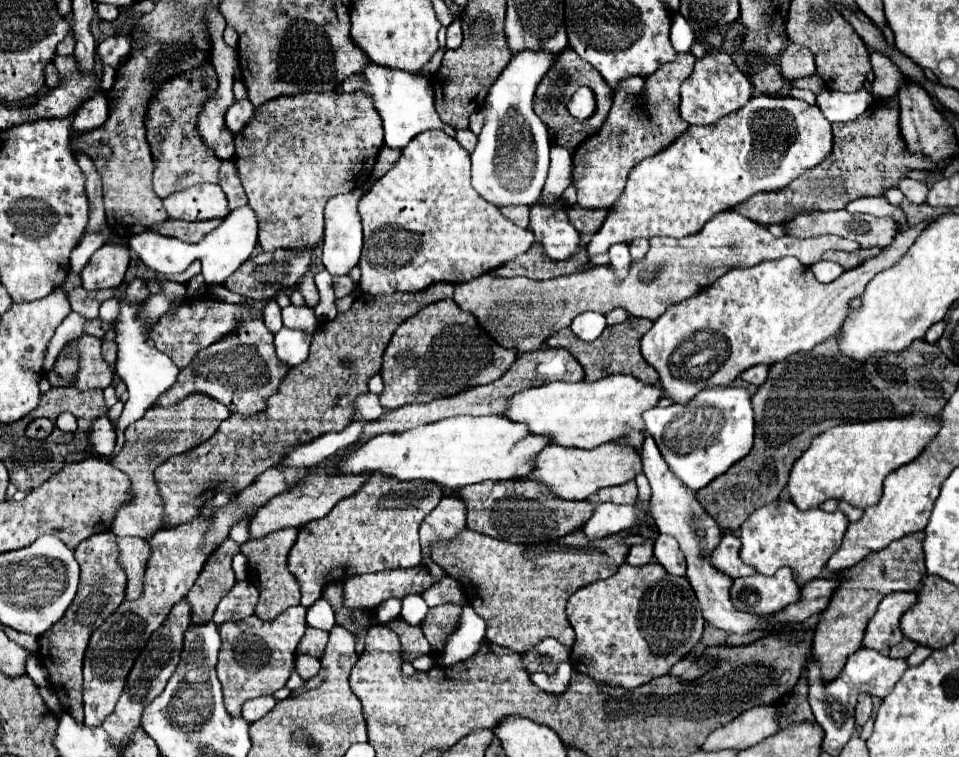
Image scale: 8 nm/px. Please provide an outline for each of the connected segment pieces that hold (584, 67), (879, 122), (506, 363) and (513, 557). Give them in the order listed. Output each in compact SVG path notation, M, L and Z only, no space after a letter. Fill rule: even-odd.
M566 49L560 53L558 57L558 63L548 71L548 75L542 79L542 83L538 85L536 89L536 105L534 105L534 113L544 121L544 125L550 129L550 135L552 135L552 143L554 145L560 145L568 151L574 151L584 139L596 135L602 127L602 123L606 121L608 117L608 111L612 107L612 99L614 99L614 91L610 89L610 85L604 81L604 77L600 77L600 73L586 61L582 61L578 57L578 53L574 53L572 49ZM578 87L590 87L592 93L596 95L596 111L592 113L592 117L584 119L584 121L578 121L574 119L568 109L566 109L566 103L570 101L570 97L576 93Z
M890 97L876 99L872 107L852 123L832 123L834 147L820 165L808 169L808 173L802 173L796 181L792 181L792 185L786 185L776 193L758 193L756 197L750 197L744 205L736 205L734 211L762 225L786 223L800 213L844 209L846 203L858 197L884 195L884 191L896 187L910 169L934 171L928 157L906 153L906 145L898 129L898 115L898 99Z
M442 299L438 303L432 303L424 309L420 309L416 315L408 317L390 339L384 363L382 363L382 379L384 379L384 391L380 393L380 405L384 409L398 409L408 403L428 403L438 397L456 395L460 391L466 391L470 387L488 385L504 375L504 371L516 361L514 349L504 349L498 343L494 343L484 329L478 325L478 321L470 315L460 311L460 307L454 303L454 299Z
M462 529L450 541L432 543L430 551L432 561L460 583L474 611L486 621L486 639L524 653L546 637L554 637L566 647L574 643L574 629L566 619L564 603L580 587L618 571L628 555L628 547L622 543L626 535L616 533L608 539L588 541L582 531L574 531L550 543L518 545Z

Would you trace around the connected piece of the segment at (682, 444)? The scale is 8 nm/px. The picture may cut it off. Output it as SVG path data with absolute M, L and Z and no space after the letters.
M714 387L702 389L684 405L674 403L670 407L654 407L644 413L646 431L654 437L672 473L686 483L686 487L700 491L714 477L748 455L754 439L750 397L752 395L744 387Z

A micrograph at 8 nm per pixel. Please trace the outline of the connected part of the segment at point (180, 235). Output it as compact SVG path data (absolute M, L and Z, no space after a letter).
M210 219L210 221L196 221L196 223L188 223L188 221L162 221L158 225L152 227L152 231L162 233L164 237L176 237L180 241L190 241L190 243L198 243L204 235L208 235L212 229L216 229L222 223L222 219Z

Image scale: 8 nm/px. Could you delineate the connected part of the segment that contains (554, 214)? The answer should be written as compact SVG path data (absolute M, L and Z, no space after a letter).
M558 201L556 205L532 205L530 209L530 227L536 235L536 241L542 243L544 253L552 259L568 259L580 245L580 233L570 225L566 209L568 207L562 201Z

